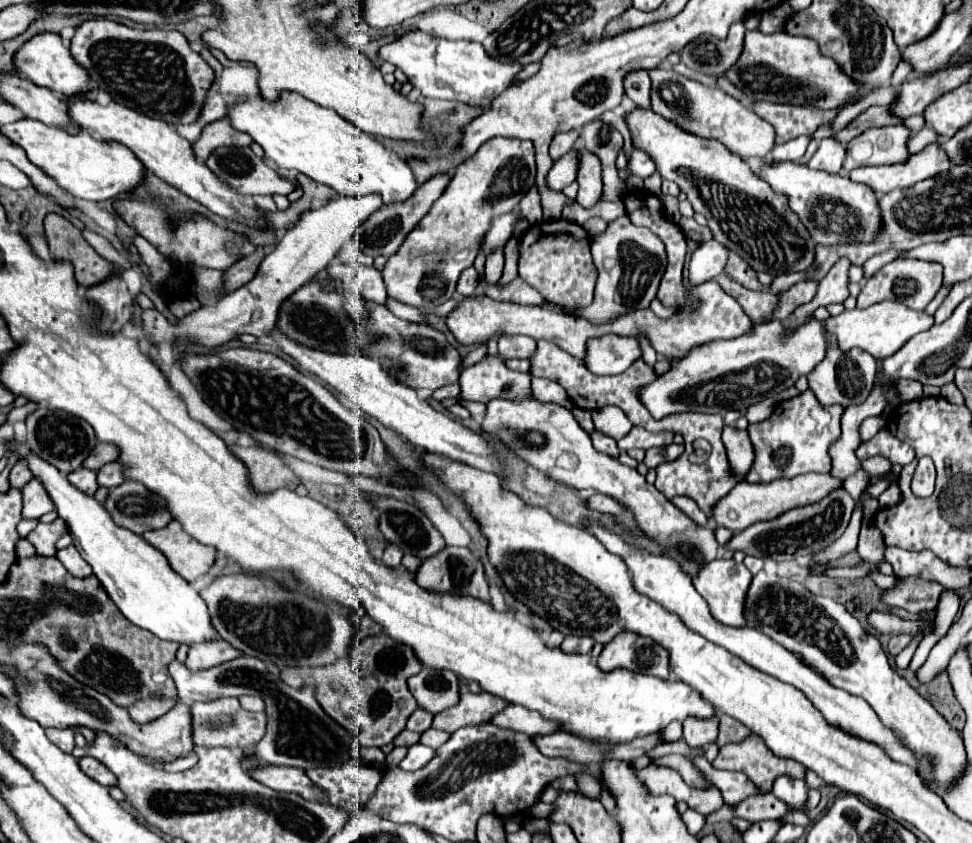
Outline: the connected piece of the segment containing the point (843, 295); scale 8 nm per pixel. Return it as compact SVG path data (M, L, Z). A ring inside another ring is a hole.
M840 258L832 268L830 272L826 274L826 278L818 284L818 294L814 296L814 300L810 304L804 304L802 308L796 308L794 312L794 318L804 324L806 316L812 314L816 308L820 306L828 306L832 302L844 302L850 292L848 292L848 268L852 266L852 262L848 258Z

